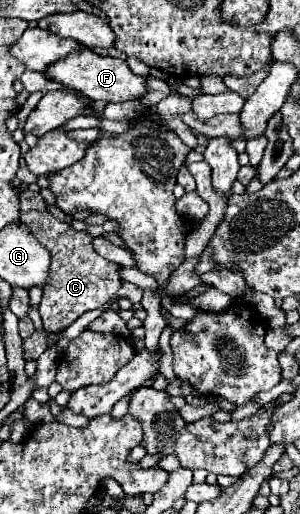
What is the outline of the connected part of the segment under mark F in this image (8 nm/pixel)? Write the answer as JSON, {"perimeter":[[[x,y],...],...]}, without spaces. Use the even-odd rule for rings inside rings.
{"perimeter":[[[80,46],[80,50],[74,50],[74,54],[68,54],[62,58],[62,62],[54,62],[50,70],[44,72],[48,78],[84,92],[92,100],[108,100],[108,102],[124,102],[132,98],[140,98],[146,92],[144,78],[136,76],[128,64],[120,58],[110,58],[110,56],[98,56],[86,46]]]}

